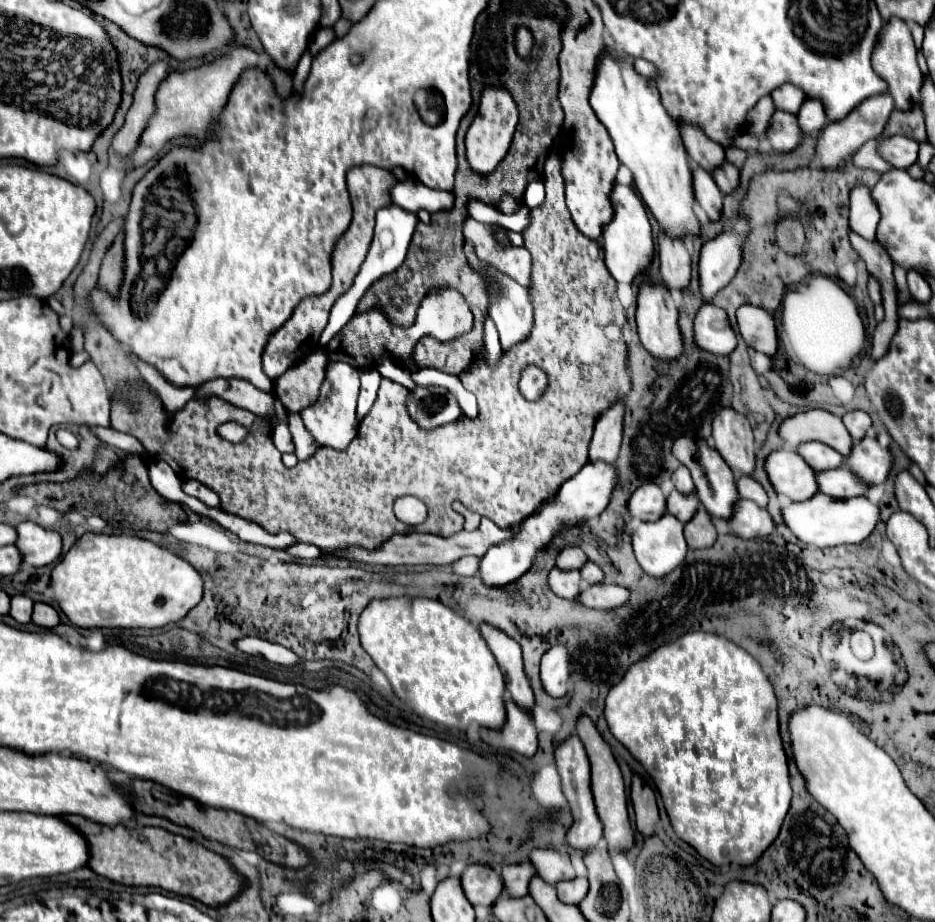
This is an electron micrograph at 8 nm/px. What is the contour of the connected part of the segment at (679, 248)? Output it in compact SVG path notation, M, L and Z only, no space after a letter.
M668 233L658 237L658 255L660 255L660 273L668 289L684 289L690 283L690 253L682 239L674 239Z

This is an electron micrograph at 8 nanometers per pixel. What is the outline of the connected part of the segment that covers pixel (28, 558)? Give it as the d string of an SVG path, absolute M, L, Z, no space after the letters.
M20 523L16 547L24 553L24 563L34 567L44 567L60 559L62 555L62 535L58 531L44 529L36 523Z

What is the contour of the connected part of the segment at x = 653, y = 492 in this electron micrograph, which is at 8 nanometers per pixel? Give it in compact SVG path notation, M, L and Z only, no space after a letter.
M644 483L630 495L628 513L640 521L658 521L666 513L666 495L658 485Z

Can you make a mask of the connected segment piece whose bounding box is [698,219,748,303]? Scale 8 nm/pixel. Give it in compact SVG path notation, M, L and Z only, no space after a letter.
M738 219L730 231L720 233L718 237L706 241L700 251L698 275L700 275L700 295L706 303L724 289L740 265L740 247L748 233L744 219Z

